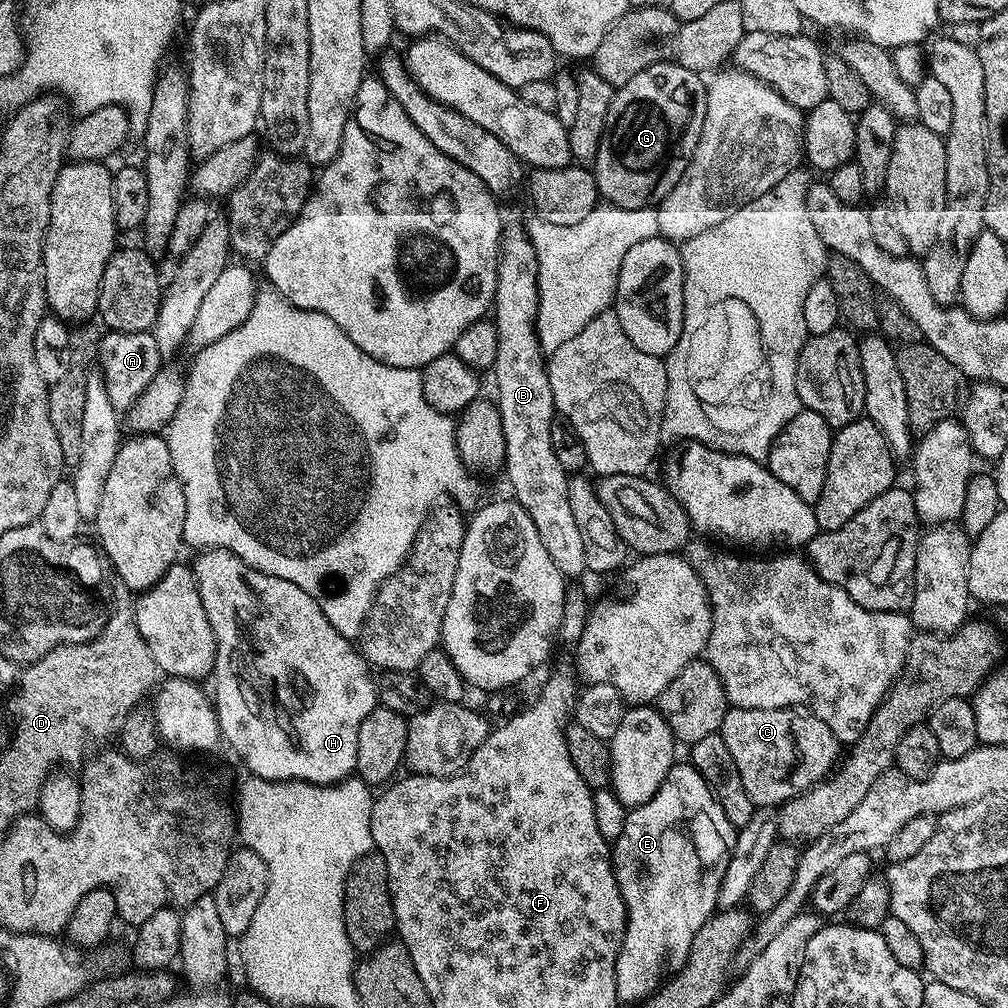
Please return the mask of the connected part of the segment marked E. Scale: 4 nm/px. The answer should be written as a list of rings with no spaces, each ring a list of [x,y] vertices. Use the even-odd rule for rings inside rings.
[[[690,762],[673,764],[670,771],[666,774],[662,786],[658,786],[654,798],[650,798],[650,802],[646,802],[642,806],[629,811],[626,818],[626,826],[622,826],[622,834],[618,834],[618,838],[611,845],[612,869],[616,875],[618,890],[622,894],[624,905],[626,906],[626,914],[628,915],[628,921],[624,927],[624,941],[616,959],[616,998],[621,1005],[632,1003],[632,1005],[635,1005],[647,996],[652,995],[663,981],[675,974],[684,965],[686,958],[690,954],[690,946],[694,942],[694,934],[698,930],[702,930],[704,923],[717,911],[718,886],[722,886],[722,874],[726,874],[728,853],[736,844],[736,834],[737,829],[733,828],[732,823],[726,818],[722,806],[716,801],[715,794],[712,793],[712,788],[698,774],[698,770]]]

